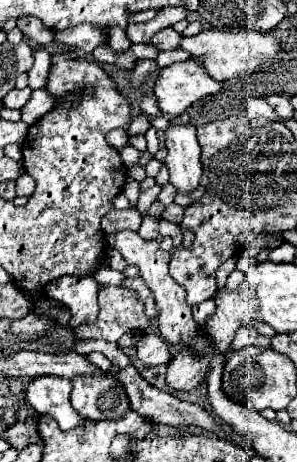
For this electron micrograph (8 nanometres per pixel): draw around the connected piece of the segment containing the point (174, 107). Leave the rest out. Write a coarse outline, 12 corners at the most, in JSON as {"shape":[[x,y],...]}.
{"shape":[[189,60],[161,68],[159,108],[179,116],[223,82]]}

